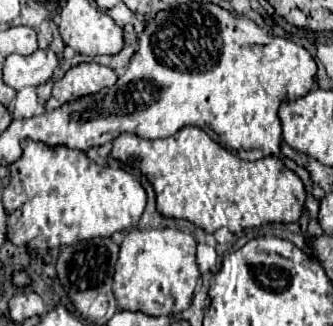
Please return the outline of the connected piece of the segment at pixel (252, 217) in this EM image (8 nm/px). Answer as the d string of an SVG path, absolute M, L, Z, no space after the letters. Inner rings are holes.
M185 126L177 134L161 140L139 138L137 142L137 138L139 136L135 134L121 134L119 138L115 138L111 156L131 168L141 170L141 174L147 176L147 180L153 184L157 194L157 210L167 218L189 220L209 234L213 234L223 226L227 226L235 234L245 228L271 224L271 222L287 222L287 224L297 222L305 212L307 194L303 180L295 172L285 168L285 164L275 156L267 156L255 162L241 160L235 154L231 154L227 148L211 140L209 134L197 126Z

